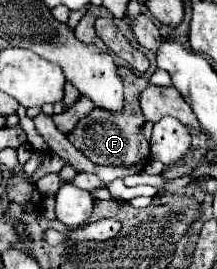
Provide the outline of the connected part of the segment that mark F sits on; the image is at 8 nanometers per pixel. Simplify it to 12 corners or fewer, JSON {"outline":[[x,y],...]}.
{"outline":[[119,68],[127,84],[121,114],[101,108],[79,120],[67,138],[91,162],[135,166],[145,118],[145,78]]}

